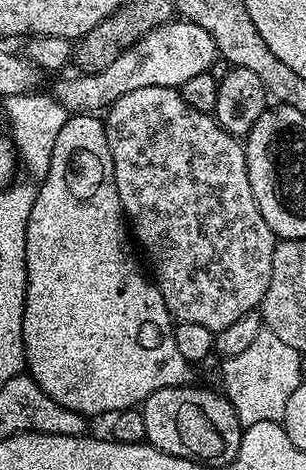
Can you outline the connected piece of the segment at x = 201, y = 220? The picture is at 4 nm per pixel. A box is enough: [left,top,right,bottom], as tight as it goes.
[104,86,278,332]

